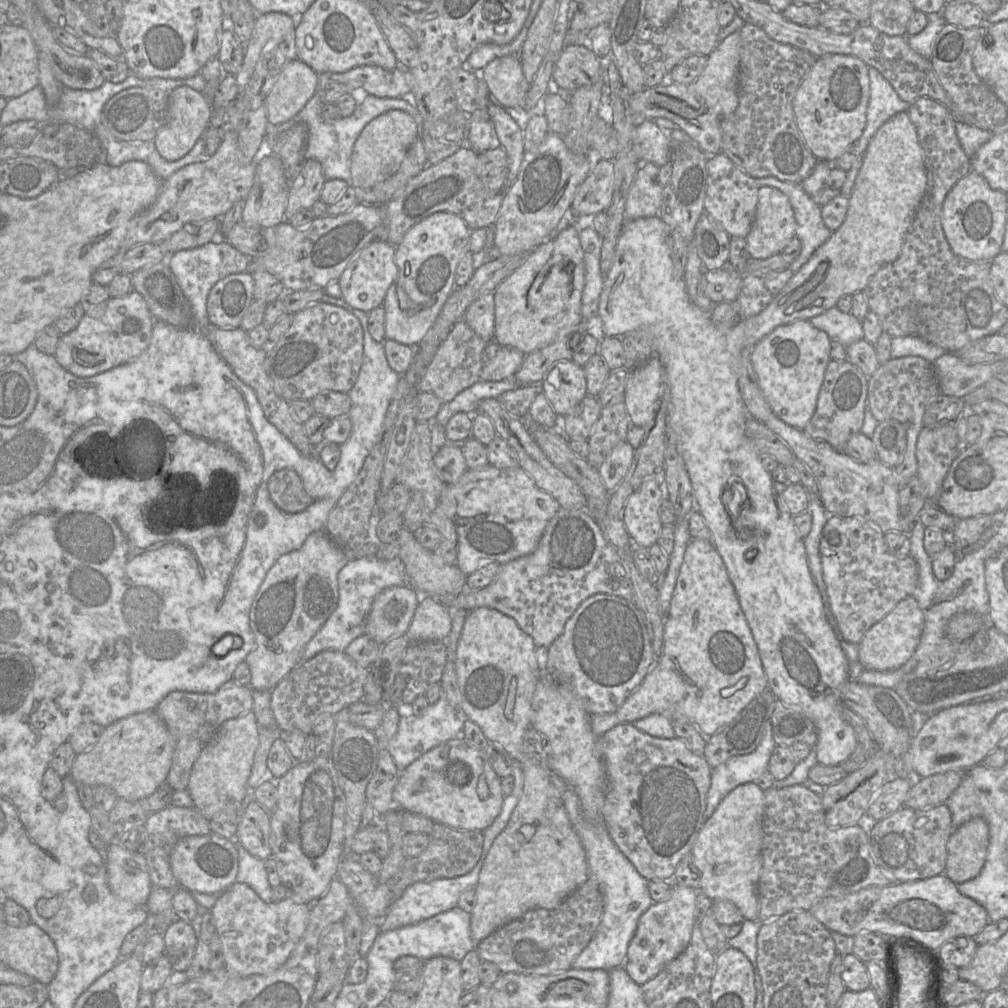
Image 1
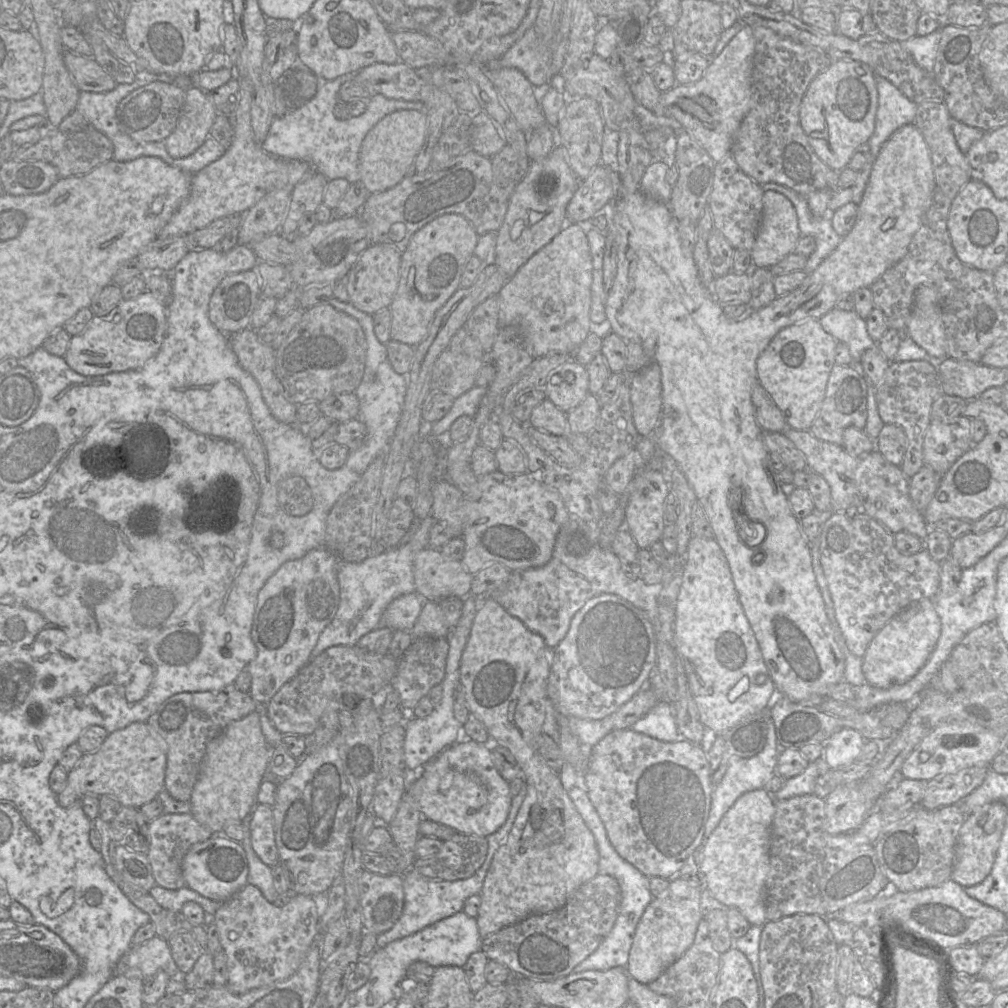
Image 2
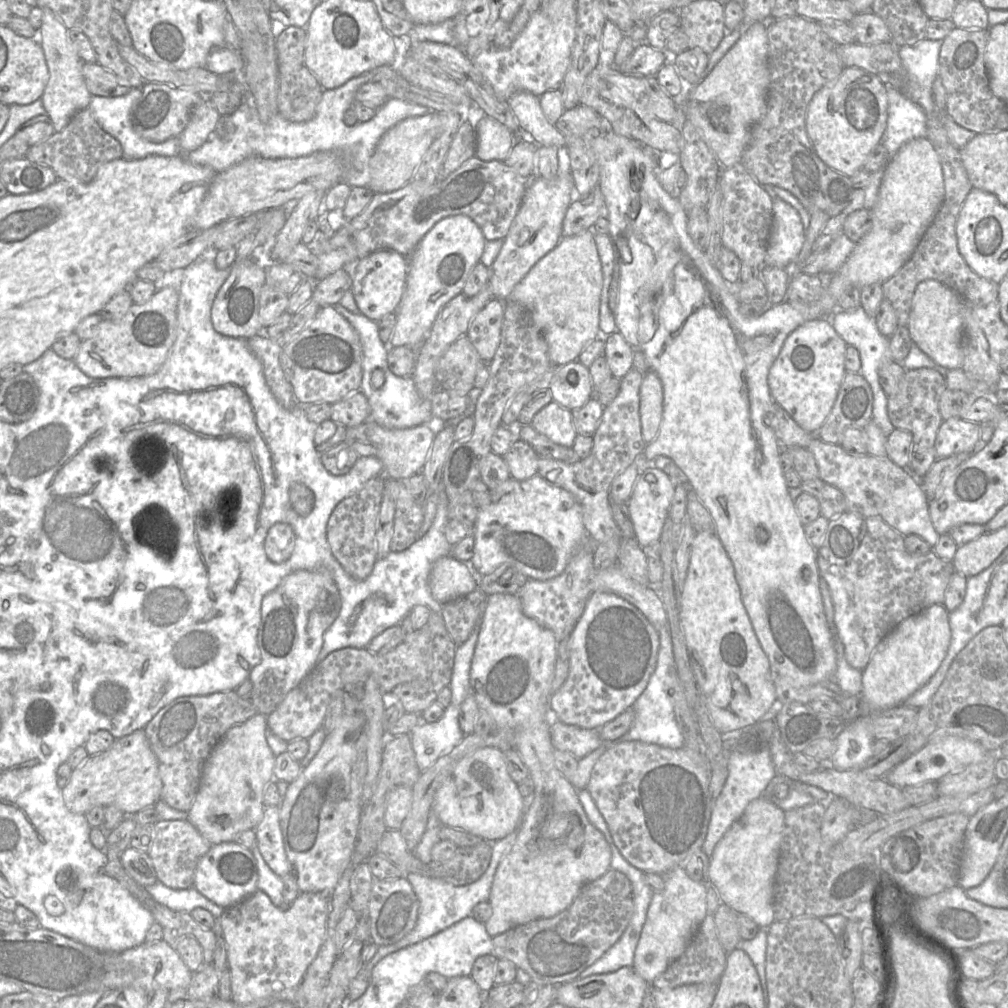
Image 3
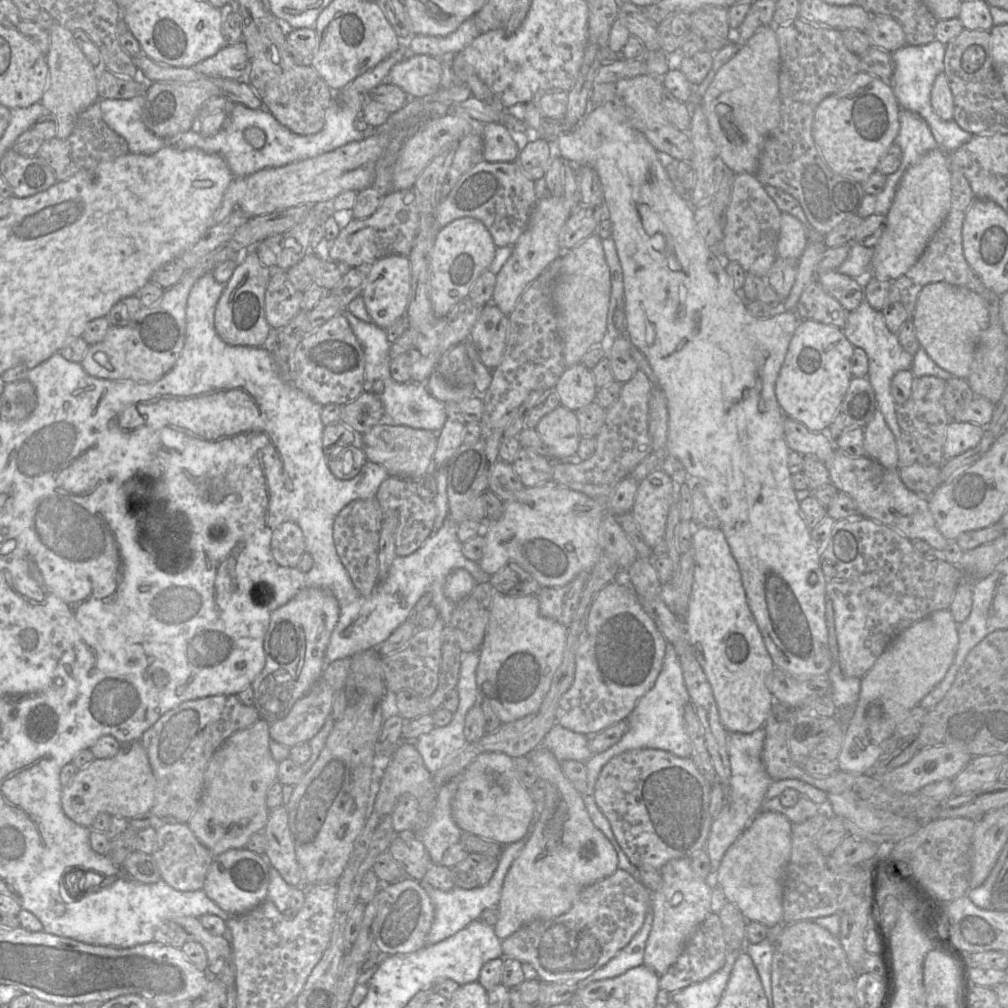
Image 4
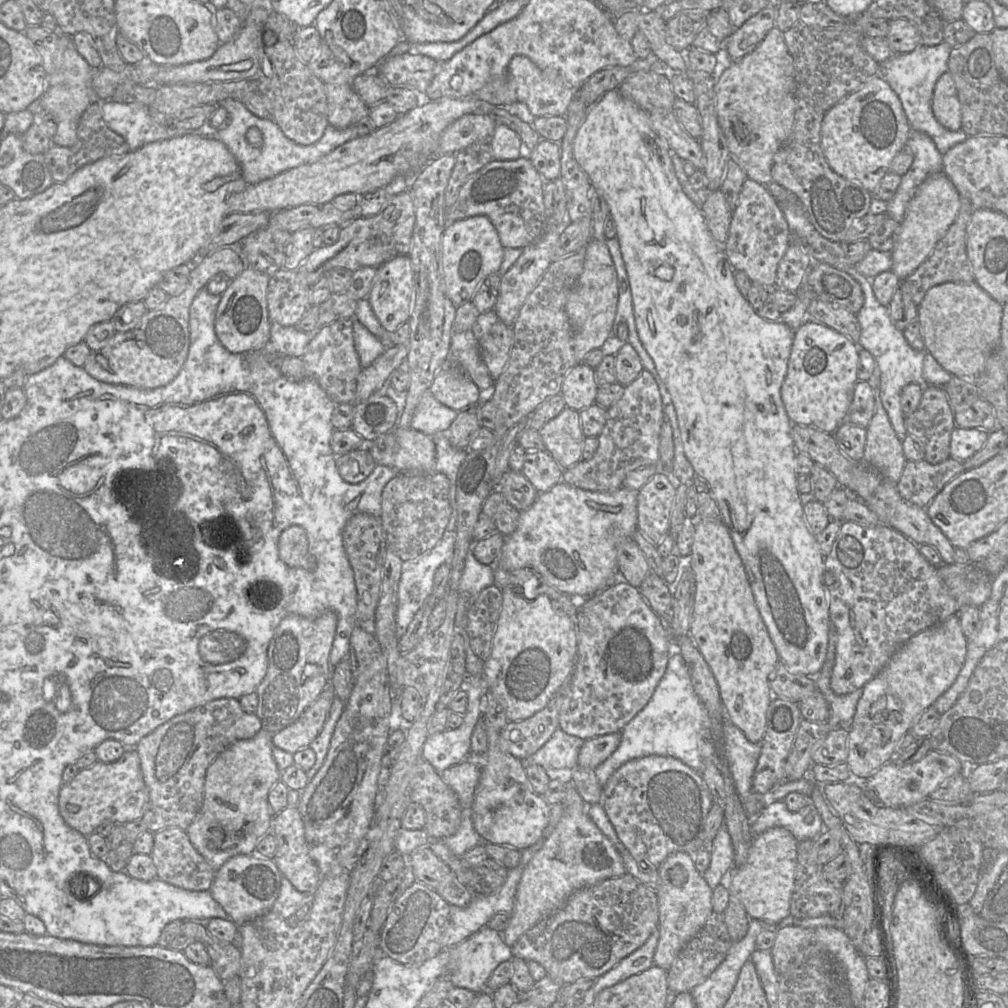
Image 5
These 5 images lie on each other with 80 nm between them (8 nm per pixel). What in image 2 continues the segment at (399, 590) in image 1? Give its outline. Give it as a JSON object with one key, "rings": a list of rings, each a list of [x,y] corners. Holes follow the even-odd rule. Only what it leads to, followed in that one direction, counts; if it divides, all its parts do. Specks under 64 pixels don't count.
{"rings":[[[417,593],[401,595],[392,600],[382,615],[382,625],[390,629],[411,630],[421,612]]]}

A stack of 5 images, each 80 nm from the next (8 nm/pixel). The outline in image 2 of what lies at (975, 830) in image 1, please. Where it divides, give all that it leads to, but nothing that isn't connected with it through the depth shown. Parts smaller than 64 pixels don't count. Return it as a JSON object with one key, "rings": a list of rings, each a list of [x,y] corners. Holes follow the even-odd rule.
{"rings":[[[1001,802],[985,804],[966,816],[954,848],[952,880],[962,887],[968,887],[982,882],[987,877],[996,858],[1006,816],[1007,808]]]}

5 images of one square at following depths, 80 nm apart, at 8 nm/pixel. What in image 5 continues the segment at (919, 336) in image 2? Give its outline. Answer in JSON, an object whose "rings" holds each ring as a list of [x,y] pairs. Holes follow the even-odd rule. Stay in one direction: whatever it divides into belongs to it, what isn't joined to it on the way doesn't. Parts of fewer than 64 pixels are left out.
{"rings":[[[976,281],[945,282],[931,287],[918,305],[925,351],[952,376],[975,382],[990,354],[999,348],[1003,304],[993,299]]]}

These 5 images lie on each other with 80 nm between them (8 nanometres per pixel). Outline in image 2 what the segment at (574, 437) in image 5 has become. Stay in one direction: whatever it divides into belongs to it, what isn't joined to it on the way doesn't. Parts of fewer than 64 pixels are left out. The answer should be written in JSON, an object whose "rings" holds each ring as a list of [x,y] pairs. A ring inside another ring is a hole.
{"rings":[[[548,398],[536,405],[529,423],[535,428],[550,434],[567,437],[571,433],[567,413],[560,410]]]}

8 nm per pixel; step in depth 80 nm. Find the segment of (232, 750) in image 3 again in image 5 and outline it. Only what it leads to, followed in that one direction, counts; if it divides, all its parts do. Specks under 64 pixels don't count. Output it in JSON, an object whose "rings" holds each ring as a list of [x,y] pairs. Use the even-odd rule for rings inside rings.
{"rings":[[[262,728],[253,738],[232,743],[217,756],[206,771],[202,805],[186,831],[192,845],[214,871],[236,855],[255,853],[258,841],[270,832],[274,814],[268,803],[268,794],[280,780],[281,773],[272,755],[272,735]]]}

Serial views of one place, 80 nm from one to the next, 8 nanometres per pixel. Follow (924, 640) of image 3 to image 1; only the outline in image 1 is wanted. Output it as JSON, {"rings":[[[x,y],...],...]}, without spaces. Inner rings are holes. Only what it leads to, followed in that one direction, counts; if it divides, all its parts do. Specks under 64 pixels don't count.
{"rings":[[[908,596],[901,600],[882,620],[875,623],[858,644],[859,659],[867,670],[896,670],[913,656],[924,629],[925,615],[917,600]]]}

